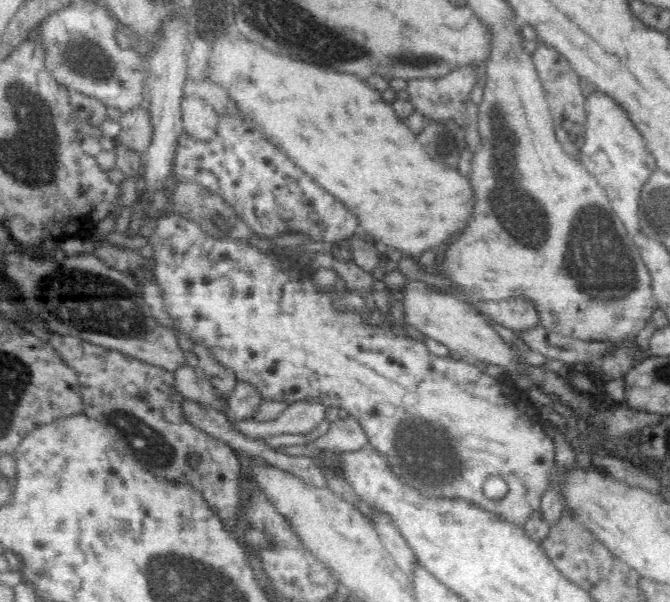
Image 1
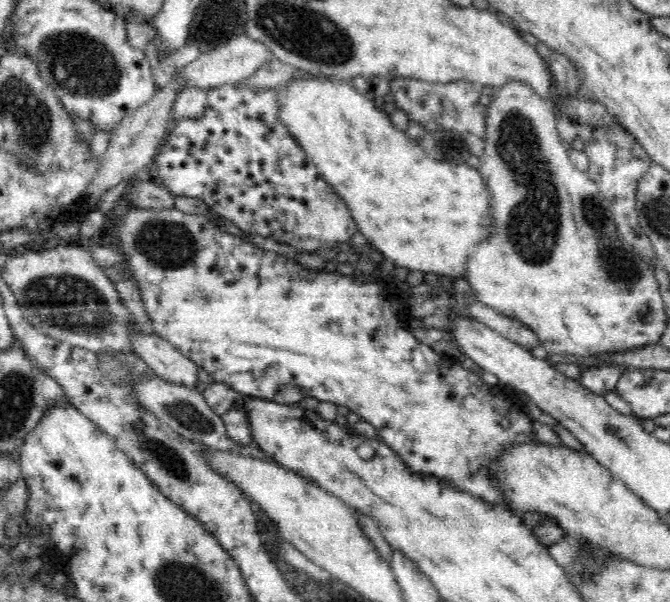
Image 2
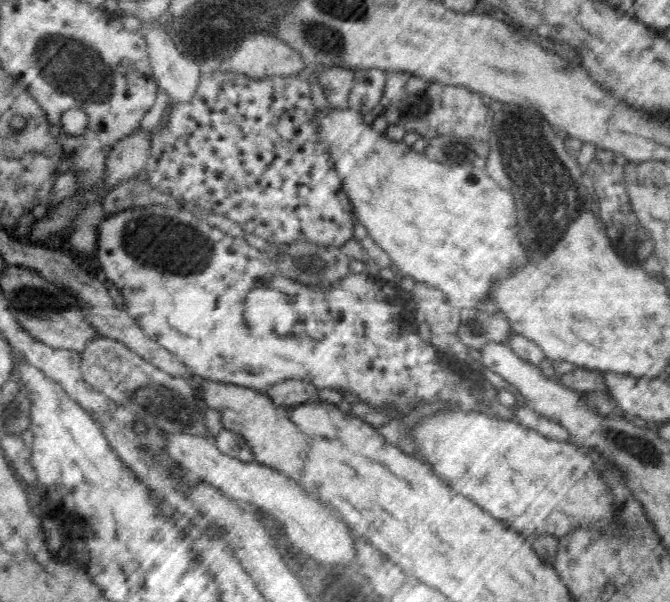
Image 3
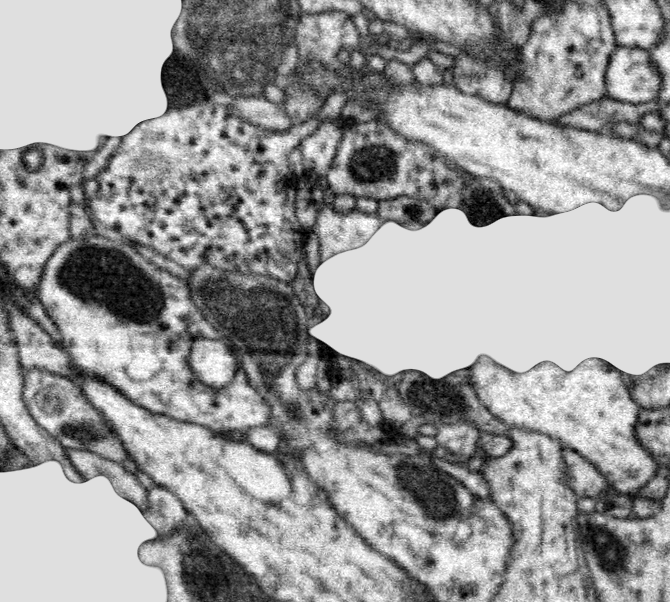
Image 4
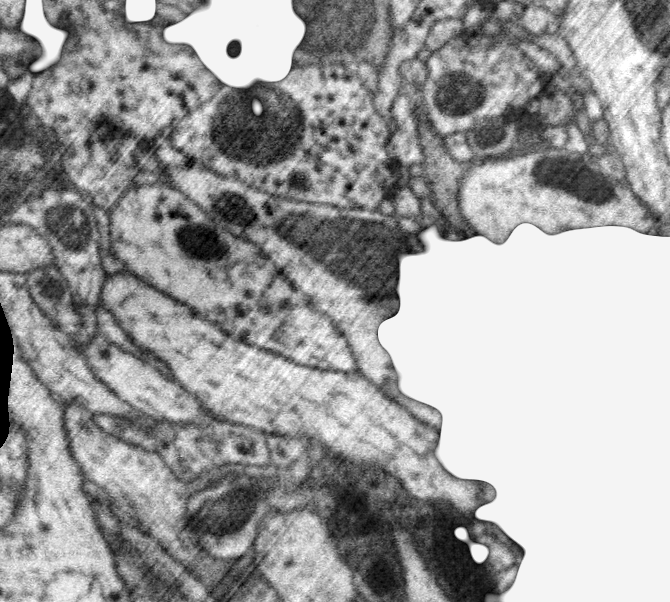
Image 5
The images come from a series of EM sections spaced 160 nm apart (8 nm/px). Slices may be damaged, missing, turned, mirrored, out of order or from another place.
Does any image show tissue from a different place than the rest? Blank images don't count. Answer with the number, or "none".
none

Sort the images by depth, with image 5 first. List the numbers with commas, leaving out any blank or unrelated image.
5, 4, 3, 2, 1

